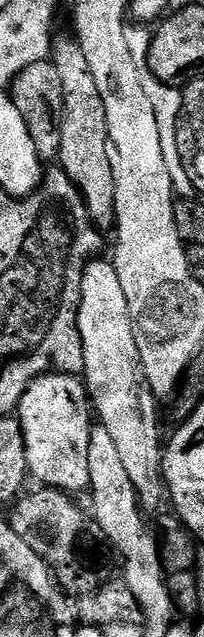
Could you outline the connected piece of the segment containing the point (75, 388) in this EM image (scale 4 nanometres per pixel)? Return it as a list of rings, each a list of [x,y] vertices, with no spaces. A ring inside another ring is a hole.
[[[59,373],[38,376],[22,397],[19,415],[18,425],[24,430],[31,478],[48,489],[87,492],[91,488],[88,462],[94,415],[83,378]]]

